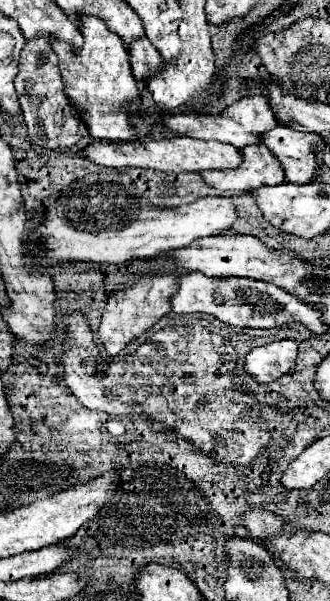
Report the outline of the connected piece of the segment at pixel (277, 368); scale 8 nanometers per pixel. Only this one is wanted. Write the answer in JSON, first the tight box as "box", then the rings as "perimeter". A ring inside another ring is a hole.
{"box":[244,340,298,384],"perimeter":[[[294,340],[270,342],[248,352],[244,360],[244,372],[250,374],[258,384],[270,384],[294,370],[296,356],[298,344]]]}

